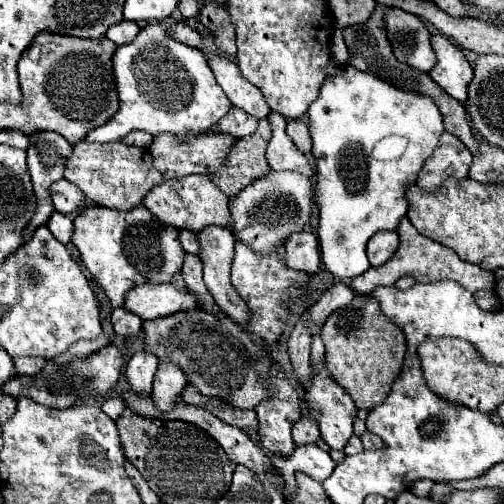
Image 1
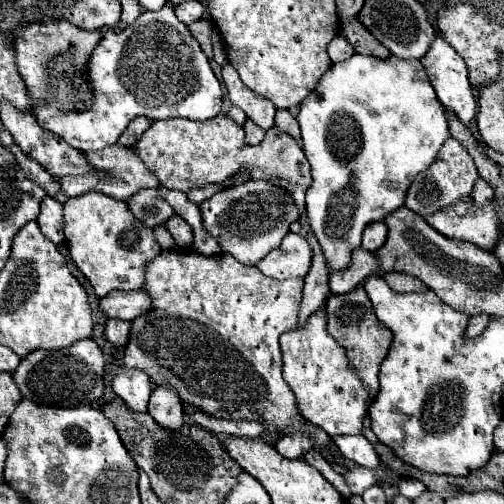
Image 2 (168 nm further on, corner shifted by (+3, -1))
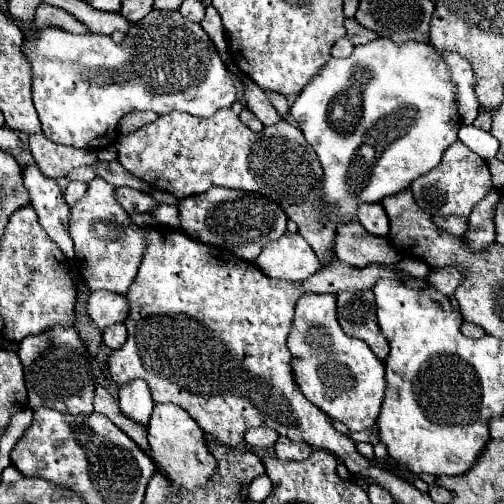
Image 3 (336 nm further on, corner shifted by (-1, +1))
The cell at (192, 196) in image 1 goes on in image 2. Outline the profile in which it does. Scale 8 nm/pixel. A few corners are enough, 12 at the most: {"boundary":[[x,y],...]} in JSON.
{"boundary":[[157,188],[139,190],[127,206],[147,226],[165,224],[175,210]]}

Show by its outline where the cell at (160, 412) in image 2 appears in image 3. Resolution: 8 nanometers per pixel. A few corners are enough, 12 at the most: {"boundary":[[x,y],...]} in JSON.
{"boundary":[[155,404],[147,440],[157,470],[183,490],[217,468],[183,408]]}

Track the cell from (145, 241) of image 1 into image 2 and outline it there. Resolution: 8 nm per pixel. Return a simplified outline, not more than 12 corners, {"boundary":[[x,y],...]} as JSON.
{"boundary":[[65,202],[65,240],[105,298],[145,286],[161,254],[125,202]]}

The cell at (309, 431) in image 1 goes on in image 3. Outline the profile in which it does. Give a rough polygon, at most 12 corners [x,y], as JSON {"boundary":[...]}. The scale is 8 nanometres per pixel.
{"boundary":[[279,438],[273,450],[281,460],[305,460],[309,444]]}

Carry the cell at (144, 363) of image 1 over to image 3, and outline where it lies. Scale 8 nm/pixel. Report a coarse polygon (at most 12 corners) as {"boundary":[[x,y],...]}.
{"boundary":[[143,380],[119,388],[119,408],[147,426],[153,404]]}

